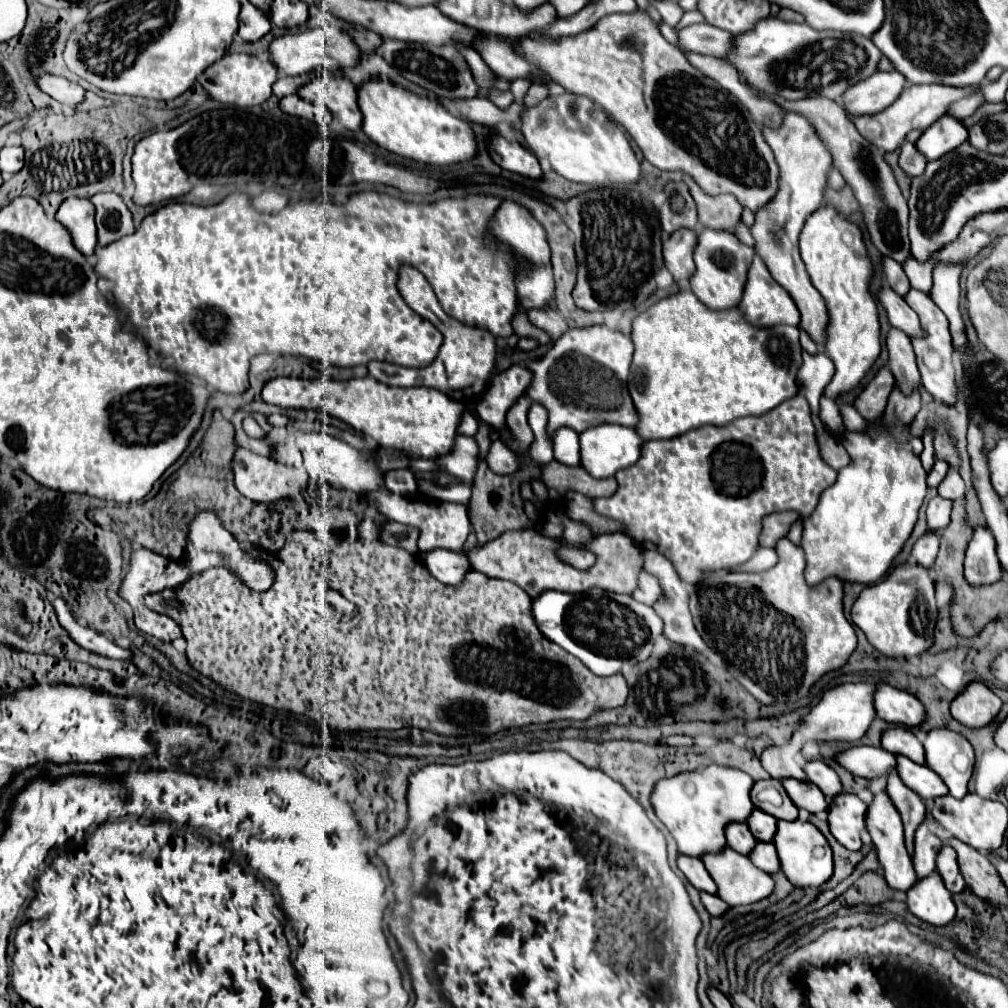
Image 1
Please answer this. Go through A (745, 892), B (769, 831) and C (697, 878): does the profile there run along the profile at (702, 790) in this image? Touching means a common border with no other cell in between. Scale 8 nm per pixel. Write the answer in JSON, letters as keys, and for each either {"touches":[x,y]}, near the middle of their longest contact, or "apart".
{"A":{"touches":[713,853]},"B":{"touches":[750,814]},"C":{"touches":[690,855]}}

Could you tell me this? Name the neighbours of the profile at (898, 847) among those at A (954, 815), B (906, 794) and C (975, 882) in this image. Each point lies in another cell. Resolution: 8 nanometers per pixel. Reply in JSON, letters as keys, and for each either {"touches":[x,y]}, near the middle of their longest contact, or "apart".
{"A":"apart","B":{"touches":[901,821]},"C":"apart"}

